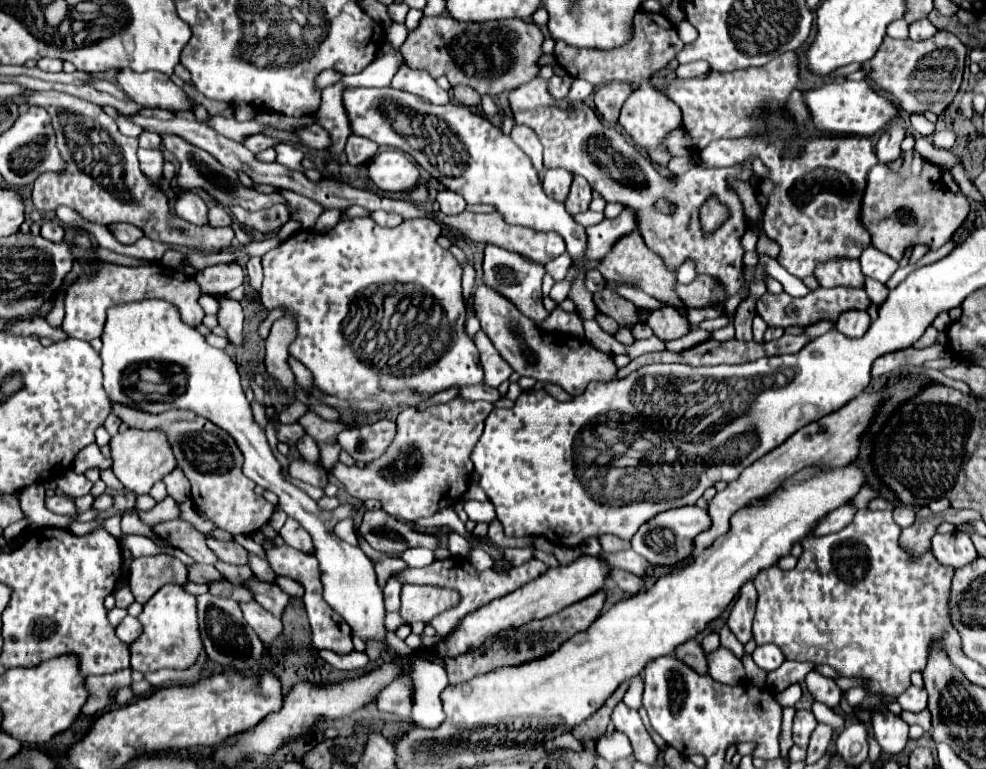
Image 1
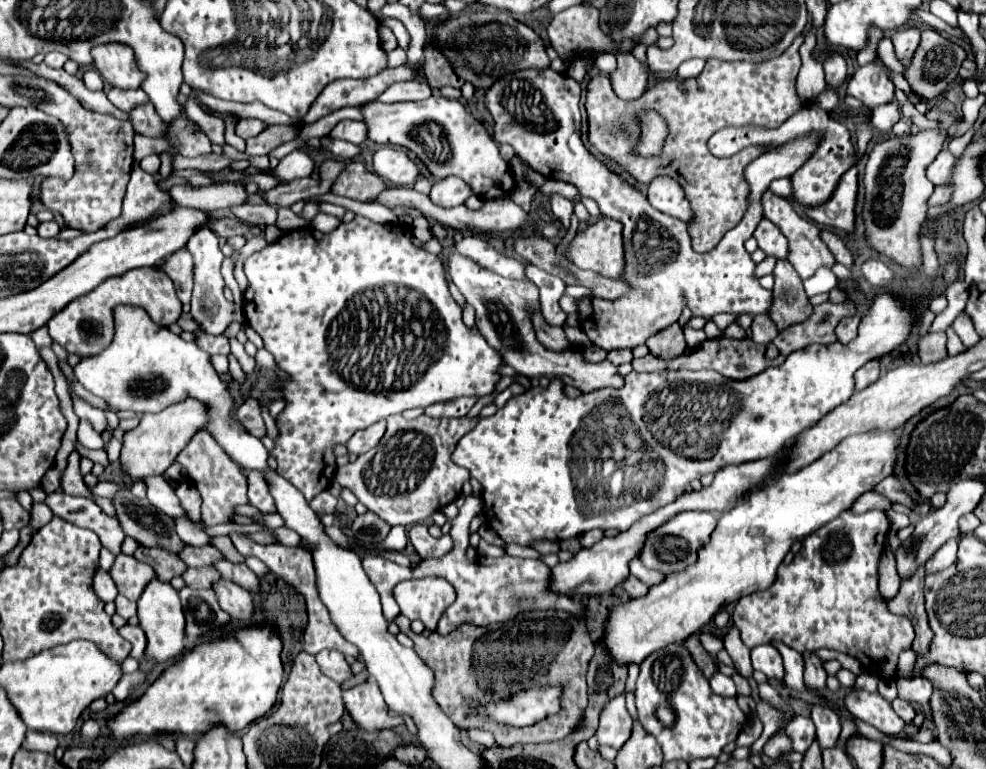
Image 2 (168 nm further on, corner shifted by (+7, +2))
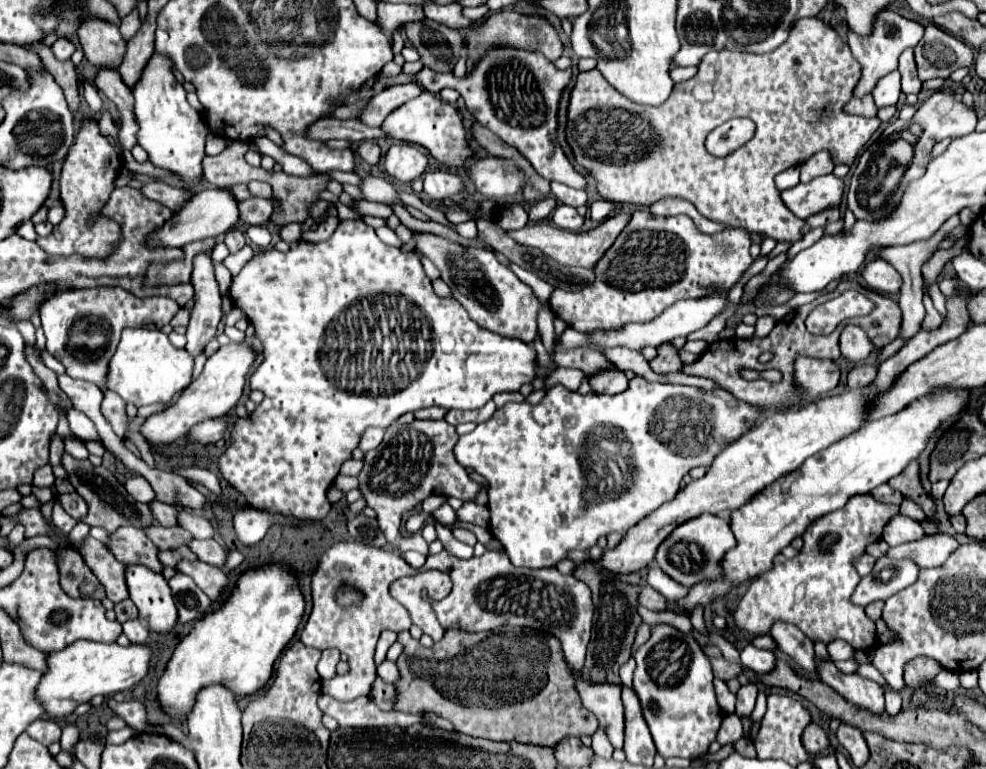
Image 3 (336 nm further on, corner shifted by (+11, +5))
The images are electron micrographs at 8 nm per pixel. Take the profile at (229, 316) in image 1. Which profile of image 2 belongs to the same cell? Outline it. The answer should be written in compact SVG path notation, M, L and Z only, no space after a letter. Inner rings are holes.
M204 225L204 229L196 229L196 233L188 239L188 251L194 257L194 293L192 293L192 315L199 323L202 332L220 335L232 321L244 321L244 313L236 311L236 303L226 301L224 297L224 279L220 273L222 251L218 247L218 237Z

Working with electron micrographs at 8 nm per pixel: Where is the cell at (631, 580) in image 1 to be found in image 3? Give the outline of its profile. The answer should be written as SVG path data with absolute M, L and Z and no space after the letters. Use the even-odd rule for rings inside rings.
M646 586L646 590L640 594L640 604L646 606L648 610L652 610L652 612L664 612L664 610L668 610L666 598L662 594L658 594L656 590L652 590L650 586Z

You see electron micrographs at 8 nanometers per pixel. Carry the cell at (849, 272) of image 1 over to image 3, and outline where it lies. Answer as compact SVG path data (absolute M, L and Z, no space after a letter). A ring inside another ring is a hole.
M800 18L792 30L790 30L790 36L788 36L788 42L784 42L782 46L778 46L774 52L768 52L768 54L744 54L744 52L734 52L734 50L722 50L722 52L710 52L704 56L704 60L700 62L698 66L698 74L686 82L680 82L674 86L670 98L660 104L660 106L642 106L642 104L634 104L630 102L628 98L624 98L616 88L612 88L604 78L602 74L594 68L594 70L588 70L588 72L580 72L576 76L576 84L574 88L570 90L570 102L568 102L568 120L566 120L566 142L570 144L572 152L574 152L574 158L576 162L596 180L596 190L600 194L602 200L608 200L608 202L618 202L618 204L634 204L634 206L650 206L652 202L658 202L660 198L666 198L666 196L676 196L676 198L684 198L688 202L692 202L698 212L710 220L716 220L716 222L726 222L730 224L732 228L746 228L746 230L752 230L752 232L764 232L764 236L770 236L778 242L798 242L802 238L800 234L800 228L804 226L804 220L796 218L782 202L780 198L780 192L774 190L774 176L790 166L796 166L800 164L802 160L808 160L812 154L820 152L820 150L828 150L832 152L832 162L834 164L852 164L856 154L862 150L862 146L870 140L870 136L880 128L880 118L874 116L874 118L862 118L862 116L852 116L852 114L846 114L844 112L844 104L850 102L852 98L852 92L856 88L860 80L860 64L852 58L852 52L848 48L846 42L842 42L842 38L838 36L836 28L826 24L824 20L820 18ZM734 116L746 116L750 120L754 120L756 124L756 134L750 142L746 142L744 146L740 146L738 150L734 150L732 154L724 156L724 158L716 158L712 156L705 147L706 136L710 130L714 130L716 126L720 126L722 122L734 118ZM622 144L626 144L626 150L628 148L634 148L634 156L640 154L640 150L644 152L644 158L638 158L634 162L628 160L626 154L620 154L618 148L624 148Z

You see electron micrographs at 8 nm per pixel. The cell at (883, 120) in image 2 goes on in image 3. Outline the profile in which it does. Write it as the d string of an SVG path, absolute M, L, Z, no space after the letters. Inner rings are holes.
M894 70L894 72L886 74L884 78L880 78L880 82L872 90L872 98L874 98L878 108L898 104L898 98L900 98L900 72Z

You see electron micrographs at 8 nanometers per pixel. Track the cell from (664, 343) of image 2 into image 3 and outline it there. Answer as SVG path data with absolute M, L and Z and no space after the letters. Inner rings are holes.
M662 344L658 348L658 356L650 362L650 368L658 374L666 374L666 372L678 372L682 366L682 360L678 358L678 352L670 346L670 344Z

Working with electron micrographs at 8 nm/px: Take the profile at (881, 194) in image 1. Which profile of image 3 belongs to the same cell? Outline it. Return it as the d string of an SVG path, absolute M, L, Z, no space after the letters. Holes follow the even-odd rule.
M826 174L808 184L800 182L798 186L784 190L782 200L792 214L806 220L808 216L818 214L820 210L838 206L842 198L842 190L844 190L844 182L832 174Z

